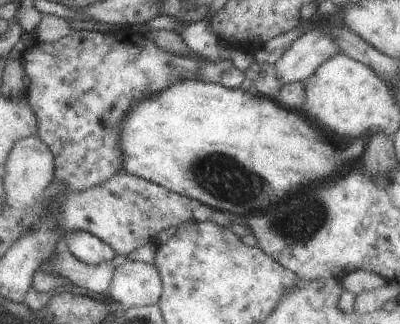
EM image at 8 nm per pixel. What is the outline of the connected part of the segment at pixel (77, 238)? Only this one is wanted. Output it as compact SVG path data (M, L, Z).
M86 231L68 233L65 240L66 249L85 264L98 265L110 262L117 253L104 240Z

